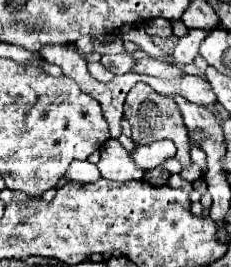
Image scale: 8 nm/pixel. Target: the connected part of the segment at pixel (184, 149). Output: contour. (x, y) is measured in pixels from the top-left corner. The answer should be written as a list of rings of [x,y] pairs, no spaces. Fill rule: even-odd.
[[[147,84],[133,86],[127,94],[127,100],[125,100],[125,118],[131,124],[131,140],[135,142],[135,146],[147,146],[151,142],[169,138],[177,146],[177,154],[175,154],[177,160],[181,164],[191,162],[191,158],[189,158],[191,144],[189,144],[189,138],[187,138],[187,128],[183,124],[183,118],[181,118],[181,114],[179,114],[171,96],[161,96],[155,90],[151,90]]]

